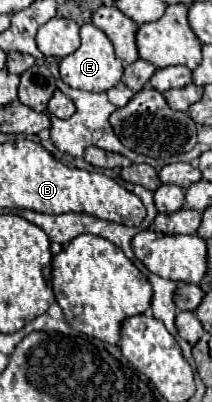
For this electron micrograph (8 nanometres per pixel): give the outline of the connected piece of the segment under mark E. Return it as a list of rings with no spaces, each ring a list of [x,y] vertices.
[[[83,24],[81,26],[81,46],[65,56],[59,64],[61,80],[69,84],[75,90],[87,90],[87,92],[107,92],[109,88],[117,86],[123,76],[123,60],[117,58],[113,44],[105,36],[103,30],[99,30],[93,24]]]

